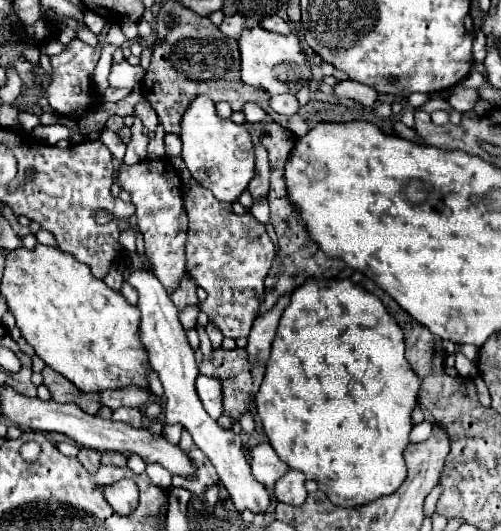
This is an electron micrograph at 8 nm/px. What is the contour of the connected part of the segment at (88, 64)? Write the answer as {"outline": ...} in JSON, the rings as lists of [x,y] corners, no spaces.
{"outline":[[[112,23],[107,34],[98,36],[98,46],[90,47],[84,41],[80,41],[78,37],[74,37],[60,55],[54,55],[50,59],[50,63],[52,63],[52,77],[50,77],[50,83],[48,83],[46,91],[44,91],[44,97],[46,97],[46,101],[50,103],[50,107],[52,107],[52,111],[56,115],[74,117],[78,121],[88,111],[96,109],[98,99],[96,99],[96,91],[94,91],[94,85],[92,85],[92,71],[94,71],[94,67],[96,67],[96,63],[100,59],[100,51],[107,44],[116,45],[119,48],[125,41],[126,39],[120,25]]]}

